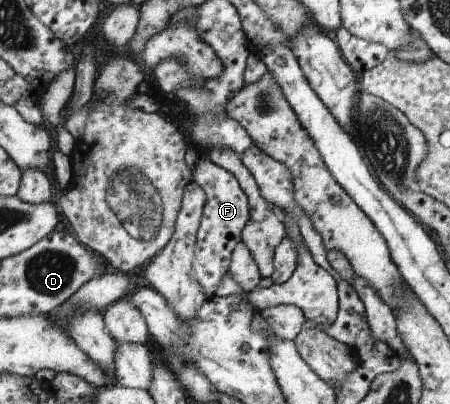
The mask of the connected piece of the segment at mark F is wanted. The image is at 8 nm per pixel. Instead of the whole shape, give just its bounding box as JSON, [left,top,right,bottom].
[193,159,249,298]

